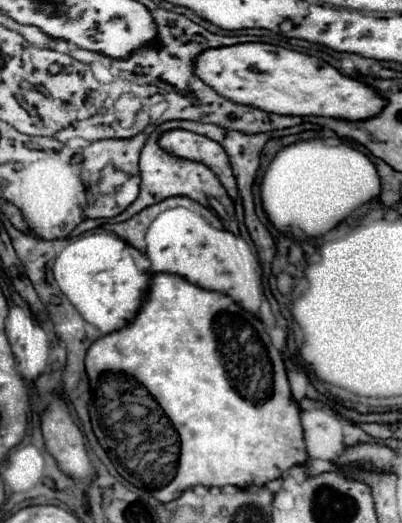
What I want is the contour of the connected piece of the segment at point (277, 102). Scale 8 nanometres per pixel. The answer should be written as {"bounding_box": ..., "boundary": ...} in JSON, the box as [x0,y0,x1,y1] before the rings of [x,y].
{"bounding_box":[196,43,386,121],"boundary":[[[242,43],[204,51],[196,75],[216,93],[242,105],[278,115],[316,115],[344,121],[366,121],[382,113],[386,99],[378,89],[342,75],[318,57],[268,43]]]}

